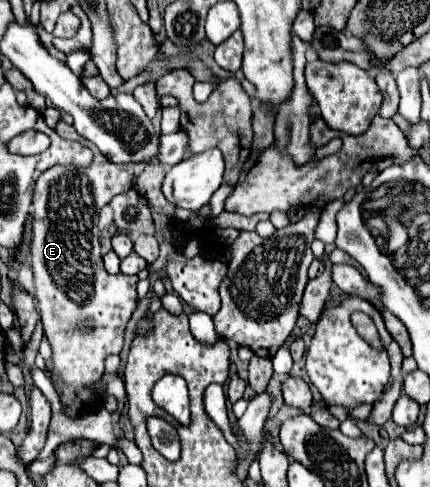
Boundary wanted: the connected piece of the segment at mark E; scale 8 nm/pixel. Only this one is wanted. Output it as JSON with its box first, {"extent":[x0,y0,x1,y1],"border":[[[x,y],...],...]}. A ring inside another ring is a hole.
{"extent":[32,119,138,409],"border":[[[62,119],[56,125],[56,133],[80,141],[94,153],[94,161],[88,169],[46,169],[36,181],[32,199],[32,269],[44,333],[52,347],[54,371],[50,373],[50,379],[60,395],[62,407],[68,409],[78,395],[90,395],[90,399],[94,399],[94,393],[88,393],[86,389],[102,377],[106,357],[122,351],[126,325],[138,305],[138,277],[122,273],[108,275],[102,265],[98,239],[100,209],[114,195],[134,187],[136,165],[116,165],[108,161],[94,149],[94,145],[90,145],[90,141],[78,137],[76,129]],[[82,323],[88,323],[88,327],[80,329]]]}

